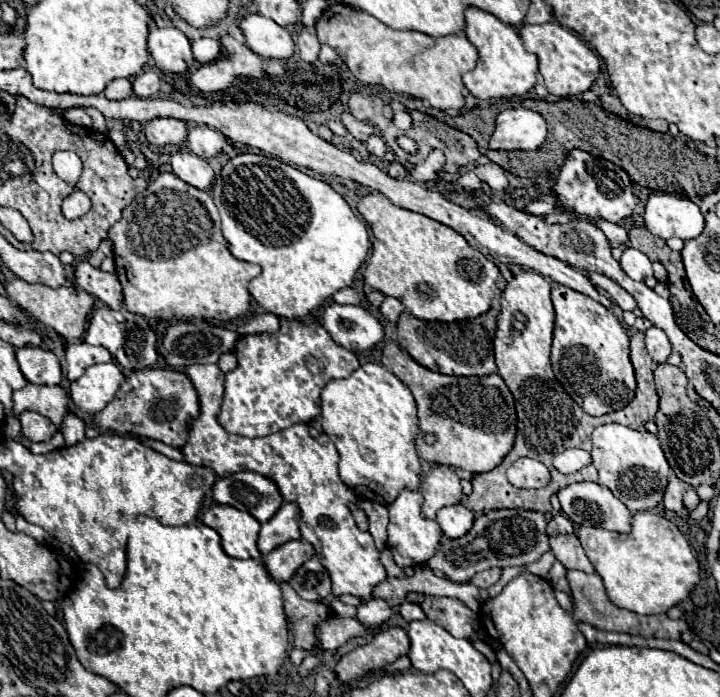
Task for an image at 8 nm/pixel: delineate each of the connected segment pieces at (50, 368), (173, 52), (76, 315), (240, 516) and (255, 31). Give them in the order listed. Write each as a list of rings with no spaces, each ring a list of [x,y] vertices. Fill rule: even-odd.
[[[24,346],[16,348],[16,358],[22,374],[32,384],[60,384],[62,368],[58,356],[40,346]]]
[[[158,28],[150,32],[148,50],[154,58],[154,64],[172,74],[186,72],[194,60],[190,40],[178,28]]]
[[[14,278],[10,282],[4,284],[6,294],[24,310],[28,310],[36,320],[40,320],[44,326],[56,330],[64,340],[76,340],[84,334],[86,328],[86,320],[88,314],[94,306],[94,298],[76,286],[62,286],[62,288],[48,288],[48,286],[40,286],[40,284],[28,284],[20,278]]]
[[[214,504],[202,516],[202,522],[214,528],[222,538],[222,548],[232,558],[260,558],[256,548],[260,522],[234,506]]]
[[[250,14],[240,22],[248,46],[266,58],[288,60],[294,56],[296,44],[290,28],[278,26],[274,20],[262,14]]]

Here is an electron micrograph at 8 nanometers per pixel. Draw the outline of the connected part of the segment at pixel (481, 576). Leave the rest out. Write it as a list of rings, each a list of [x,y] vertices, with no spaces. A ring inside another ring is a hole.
[[[490,568],[490,570],[484,570],[484,572],[478,572],[470,582],[476,584],[478,588],[488,588],[492,584],[496,584],[502,576],[502,568]]]

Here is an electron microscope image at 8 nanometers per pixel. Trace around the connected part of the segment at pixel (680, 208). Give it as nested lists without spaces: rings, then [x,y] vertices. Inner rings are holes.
[[[654,192],[644,210],[646,228],[664,240],[698,238],[704,230],[704,216],[700,208],[688,200],[666,192]]]

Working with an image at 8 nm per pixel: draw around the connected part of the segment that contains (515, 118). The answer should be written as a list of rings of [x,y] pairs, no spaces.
[[[508,108],[496,116],[490,150],[538,150],[546,142],[546,122],[528,108]]]

